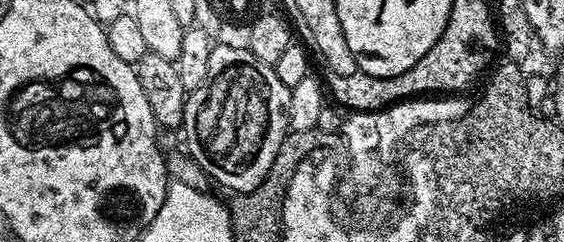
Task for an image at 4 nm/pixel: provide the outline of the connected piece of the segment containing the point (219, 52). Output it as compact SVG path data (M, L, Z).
M213 45L210 52L210 72L206 72L206 80L197 90L189 93L184 102L182 135L184 134L183 145L186 152L205 170L213 183L221 182L226 189L236 194L250 192L256 185L262 184L262 180L270 172L270 164L274 164L274 156L278 156L278 148L290 129L290 103L291 89L282 84L282 80L278 80L275 66L262 64L262 60L258 60L258 56L254 56L243 45Z

